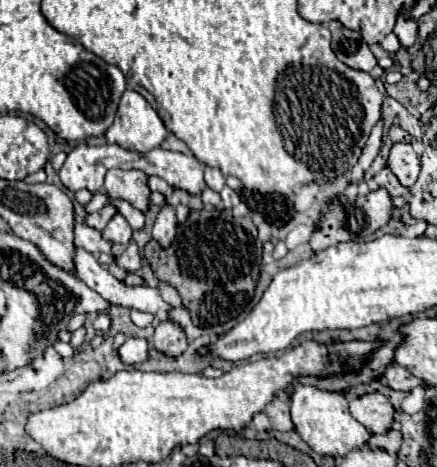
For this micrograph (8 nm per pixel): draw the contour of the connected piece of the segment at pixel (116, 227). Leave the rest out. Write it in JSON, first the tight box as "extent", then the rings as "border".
{"extent":[102,214,132,246],"border":[[[116,214],[112,222],[108,222],[108,226],[102,230],[102,234],[106,240],[124,244],[124,246],[128,246],[128,242],[132,240],[132,228],[122,214]]]}

